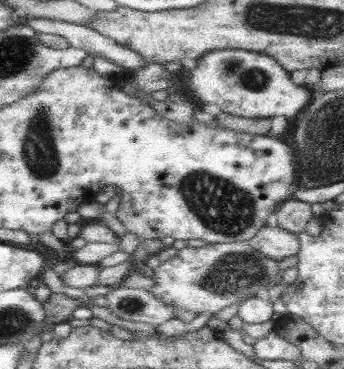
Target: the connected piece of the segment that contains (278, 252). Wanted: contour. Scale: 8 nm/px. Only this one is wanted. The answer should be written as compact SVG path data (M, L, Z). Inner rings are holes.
M271 223L258 229L257 233L246 242L254 251L274 261L292 257L299 248L295 234Z

